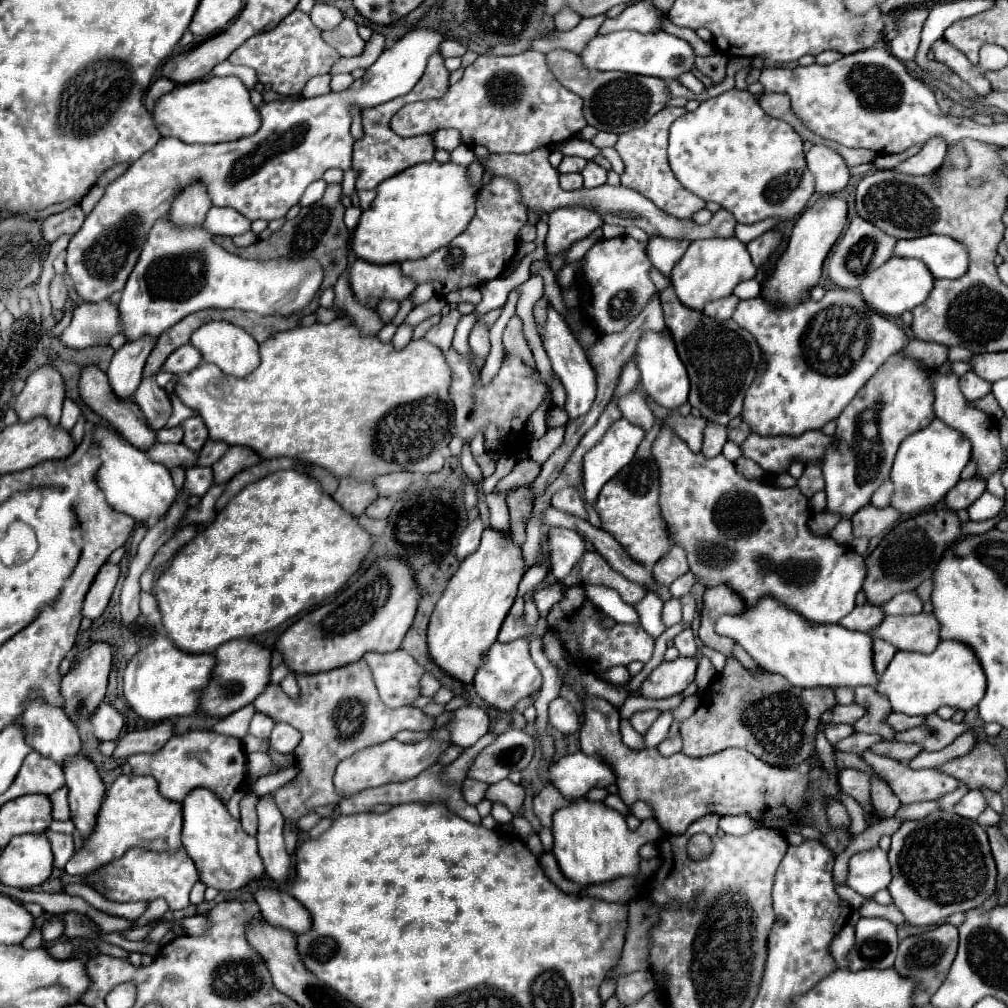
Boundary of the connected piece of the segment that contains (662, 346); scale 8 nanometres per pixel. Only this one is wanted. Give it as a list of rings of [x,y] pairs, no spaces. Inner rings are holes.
[[[645,333],[635,353],[641,371],[641,385],[649,393],[649,397],[653,397],[653,401],[665,409],[679,409],[681,405],[685,405],[689,395],[689,377],[687,369],[683,369],[683,363],[679,361],[671,337],[667,337],[665,333]]]

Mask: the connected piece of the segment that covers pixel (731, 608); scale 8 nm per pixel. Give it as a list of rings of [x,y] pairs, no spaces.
[[[719,585],[719,587],[711,587],[705,591],[703,595],[703,609],[701,609],[701,627],[699,627],[699,639],[723,653],[725,657],[733,657],[733,647],[735,647],[735,641],[729,639],[729,637],[721,637],[715,633],[715,623],[719,619],[719,615],[739,615],[743,613],[745,609],[745,603],[743,599],[733,591],[729,589],[727,585]]]

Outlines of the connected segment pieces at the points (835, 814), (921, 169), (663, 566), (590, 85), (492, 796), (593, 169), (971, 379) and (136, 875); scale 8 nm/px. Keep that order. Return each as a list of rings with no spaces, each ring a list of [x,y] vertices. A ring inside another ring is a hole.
[[[831,801],[831,803],[827,805],[827,817],[829,817],[829,823],[831,823],[833,827],[849,825],[849,823],[851,823],[845,805],[843,805],[843,803],[837,803],[837,801]]]
[[[935,135],[921,147],[921,151],[917,155],[901,161],[895,167],[895,171],[909,173],[909,175],[929,175],[935,169],[939,169],[939,165],[945,159],[945,153],[947,153],[945,139],[941,135]]]
[[[675,545],[669,553],[665,553],[655,565],[653,565],[653,577],[657,583],[669,587],[675,579],[685,575],[689,571],[687,567],[687,557],[683,547]]]
[[[557,49],[547,53],[547,65],[563,87],[577,93],[585,101],[585,109],[583,109],[585,121],[593,127],[599,127],[601,131],[627,133],[627,131],[639,129],[641,125],[647,123],[647,119],[651,119],[671,101],[669,87],[663,79],[619,73],[619,71],[587,73],[587,69],[579,65],[579,57],[571,51]]]
[[[503,779],[495,785],[489,787],[487,795],[485,795],[489,801],[499,801],[499,803],[505,803],[509,807],[511,813],[515,813],[521,805],[523,805],[523,799],[525,799],[525,791],[521,785],[515,785],[511,783],[509,779]]]
[[[593,159],[587,161],[587,167],[581,171],[581,175],[585,179],[585,187],[587,189],[599,187],[599,185],[603,185],[607,181],[607,171],[601,165],[597,165]]]
[[[973,371],[965,373],[963,377],[959,377],[959,387],[961,387],[961,393],[965,395],[967,401],[977,401],[977,399],[985,397],[991,391],[991,383],[983,381]]]
[[[131,849],[119,861],[111,861],[105,867],[101,867],[99,871],[89,875],[89,883],[111,901],[119,901],[119,903],[141,901],[141,899],[153,901],[157,897],[163,897],[173,911],[185,909],[189,905],[189,893],[197,881],[199,881],[197,869],[183,849],[177,853],[171,853],[171,855],[143,851],[143,849]],[[111,885],[117,885],[119,891],[107,893],[105,889],[99,889],[99,887],[111,887]]]

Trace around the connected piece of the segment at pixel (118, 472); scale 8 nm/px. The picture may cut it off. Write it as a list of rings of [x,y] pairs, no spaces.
[[[97,427],[93,441],[101,457],[101,467],[97,471],[97,483],[103,489],[107,503],[115,511],[131,515],[137,525],[151,527],[153,523],[161,521],[177,497],[177,489],[173,485],[169,469],[165,465],[151,461],[145,451],[135,449],[131,443],[127,443],[125,439],[121,439],[117,433],[109,429]]]

